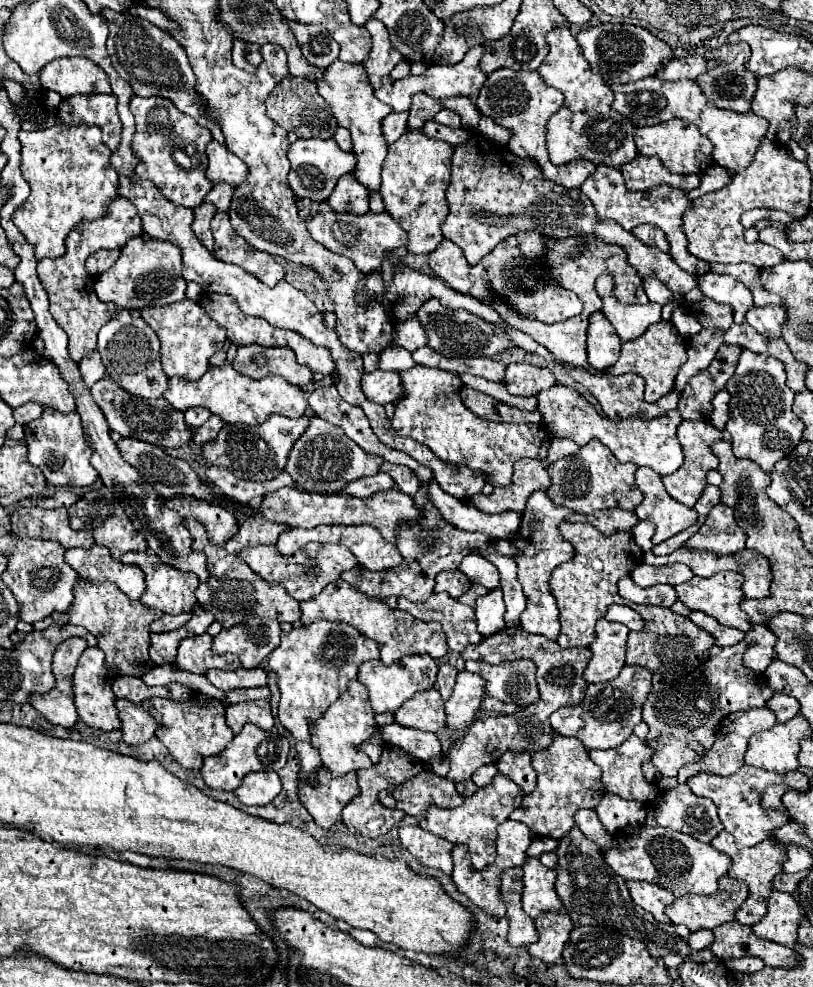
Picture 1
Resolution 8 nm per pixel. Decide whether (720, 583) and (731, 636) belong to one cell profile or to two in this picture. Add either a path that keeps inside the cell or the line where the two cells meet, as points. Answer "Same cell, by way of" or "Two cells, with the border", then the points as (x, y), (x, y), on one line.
Two cells, with the border (692, 610), (698, 610), (707, 613), (708, 615), (710, 615), (710, 617), (715, 617), (724, 625), (745, 632)

